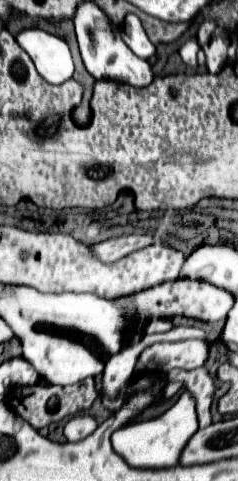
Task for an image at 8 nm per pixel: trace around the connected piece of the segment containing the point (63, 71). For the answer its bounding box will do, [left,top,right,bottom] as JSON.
[17,28,73,84]

